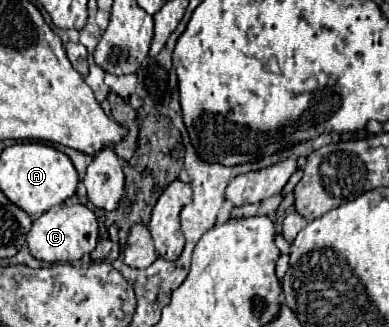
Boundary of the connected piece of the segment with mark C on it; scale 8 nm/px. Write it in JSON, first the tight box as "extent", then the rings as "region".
{"extent":[27,205,99,263],"region":[[[59,205],[43,213],[27,233],[27,245],[35,259],[43,263],[73,263],[79,261],[83,255],[91,253],[99,241],[97,219],[91,209],[85,205]]]}

